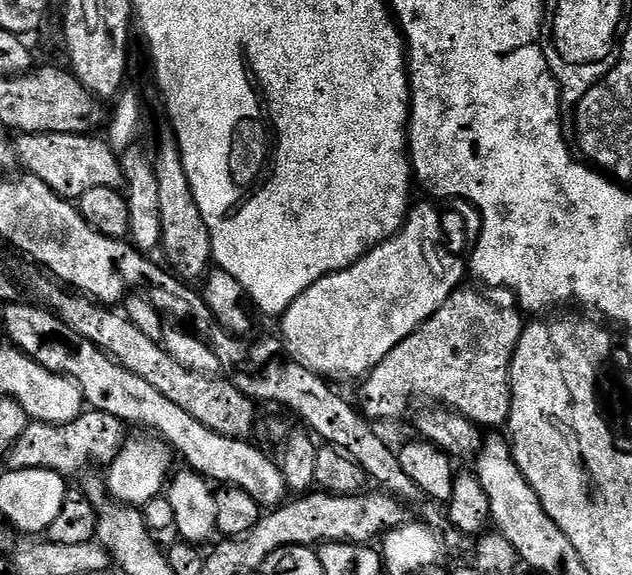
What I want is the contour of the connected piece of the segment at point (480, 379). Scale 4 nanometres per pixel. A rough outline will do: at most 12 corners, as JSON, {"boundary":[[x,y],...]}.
{"boundary":[[460,286],[366,376],[362,414],[411,399],[511,417],[525,319]]}

